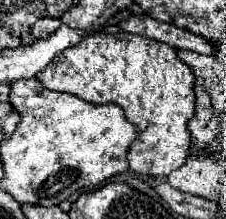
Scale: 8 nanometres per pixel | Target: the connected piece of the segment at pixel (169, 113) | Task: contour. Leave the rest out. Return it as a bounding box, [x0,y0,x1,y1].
[39,32,195,176]

